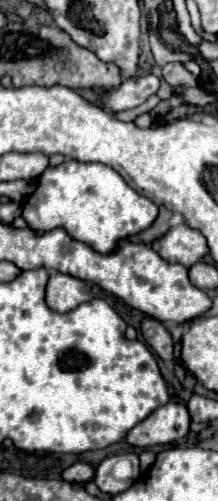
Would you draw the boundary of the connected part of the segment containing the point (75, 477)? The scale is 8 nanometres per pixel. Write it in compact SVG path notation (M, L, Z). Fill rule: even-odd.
M78 462L78 464L70 466L70 468L66 468L66 470L62 472L62 478L64 478L66 482L72 482L72 484L86 484L86 482L94 480L94 468L92 468L90 464Z

